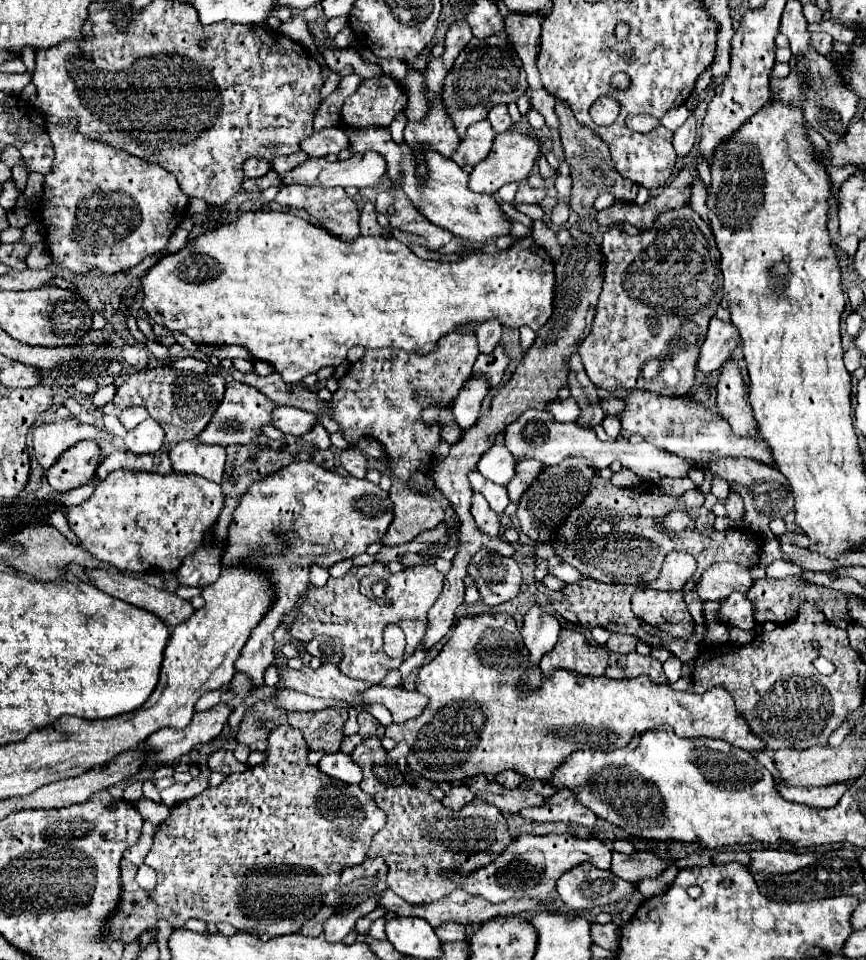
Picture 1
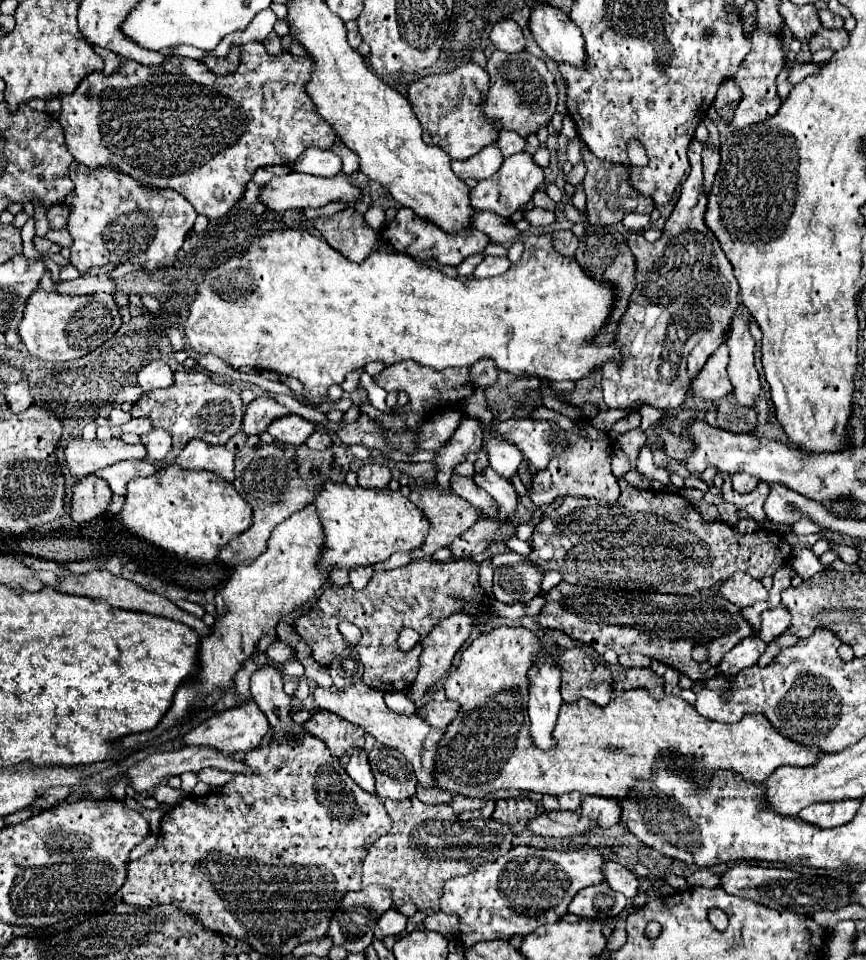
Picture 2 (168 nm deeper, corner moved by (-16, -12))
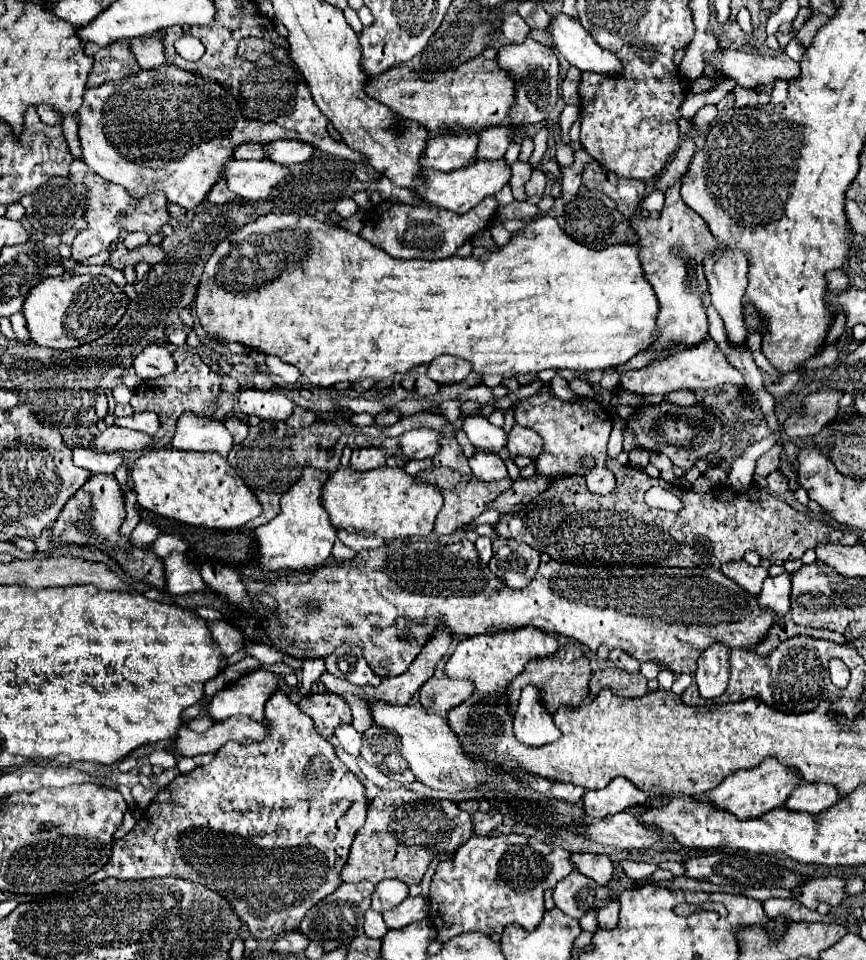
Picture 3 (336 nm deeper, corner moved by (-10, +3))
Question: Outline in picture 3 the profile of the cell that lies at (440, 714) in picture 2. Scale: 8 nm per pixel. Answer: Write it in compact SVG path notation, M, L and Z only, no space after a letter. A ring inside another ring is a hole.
M430 678L420 688L420 704L434 714L446 716L448 710L462 704L474 690L474 684L470 680L454 680L454 678Z

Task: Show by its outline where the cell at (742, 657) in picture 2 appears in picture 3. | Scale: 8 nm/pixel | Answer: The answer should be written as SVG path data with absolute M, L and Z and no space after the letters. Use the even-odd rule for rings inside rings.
M712 644L702 652L698 658L698 670L696 670L696 684L702 698L718 698L722 692L726 692L730 678L730 648L726 644Z

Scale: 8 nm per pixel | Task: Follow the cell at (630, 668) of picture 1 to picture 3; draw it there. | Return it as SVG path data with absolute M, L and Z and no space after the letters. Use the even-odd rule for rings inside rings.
M608 666L604 670L598 670L590 678L590 698L596 696L602 688L610 688L618 696L634 698L634 696L644 696L648 692L648 680L636 672L630 674L626 670L620 670L616 666Z

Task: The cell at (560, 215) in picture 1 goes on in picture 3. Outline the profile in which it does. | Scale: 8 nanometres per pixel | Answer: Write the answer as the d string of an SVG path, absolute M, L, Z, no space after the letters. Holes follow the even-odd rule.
M556 134L554 136L556 138L556 160L558 160L558 164L562 166L562 168L568 168L568 166L572 166L572 162L574 162L574 152L572 152L572 148L570 146L564 146L562 142L560 142L560 134Z

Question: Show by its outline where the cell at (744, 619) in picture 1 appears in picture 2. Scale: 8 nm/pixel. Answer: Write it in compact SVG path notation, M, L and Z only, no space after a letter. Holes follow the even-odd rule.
M780 603L780 605L776 605L772 609L766 609L762 613L762 627L760 627L758 637L764 643L770 643L778 635L782 635L788 627L790 627L790 615L788 615L788 609Z

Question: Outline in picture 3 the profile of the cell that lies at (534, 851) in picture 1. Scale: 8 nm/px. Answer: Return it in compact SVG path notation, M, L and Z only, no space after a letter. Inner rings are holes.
M500 834L500 836L474 836L458 848L454 856L440 862L430 884L430 920L438 928L438 940L448 942L450 938L464 932L482 932L492 938L502 936L506 924L518 922L526 930L534 930L544 914L544 892L552 890L558 880L574 870L572 852L566 848L548 848L548 844L534 844L524 834Z

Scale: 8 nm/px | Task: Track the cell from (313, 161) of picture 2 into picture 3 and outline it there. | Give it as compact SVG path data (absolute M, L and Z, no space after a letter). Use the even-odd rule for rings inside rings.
M274 140L274 144L264 146L264 150L266 150L266 158L284 166L292 166L292 164L308 162L314 156L316 148L300 140Z

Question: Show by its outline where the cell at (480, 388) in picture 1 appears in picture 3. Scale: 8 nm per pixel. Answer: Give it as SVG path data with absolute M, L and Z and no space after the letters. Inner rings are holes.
M418 428L418 430L404 432L400 436L400 446L408 458L424 460L424 458L434 458L438 454L442 438L444 438L444 432L438 432L432 428Z

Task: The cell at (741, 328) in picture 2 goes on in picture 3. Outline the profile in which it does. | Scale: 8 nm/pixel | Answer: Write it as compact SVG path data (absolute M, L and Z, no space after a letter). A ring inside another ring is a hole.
M718 250L714 256L706 256L704 260L704 274L710 286L710 298L712 306L718 310L720 318L724 320L724 330L728 334L728 344L734 348L742 348L746 344L746 322L744 322L744 294L746 294L746 274L748 274L748 264L746 258L740 252L730 252L730 250Z

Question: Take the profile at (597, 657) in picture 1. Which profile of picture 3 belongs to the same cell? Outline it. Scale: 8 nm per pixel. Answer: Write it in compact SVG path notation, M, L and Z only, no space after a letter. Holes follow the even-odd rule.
M568 640L564 646L560 646L554 654L550 656L544 656L544 658L536 658L536 660L530 660L524 668L524 672L512 680L510 688L508 688L508 696L510 696L510 706L512 706L512 712L518 704L518 698L520 698L520 690L522 686L526 684L534 684L534 686L540 686L542 690L542 696L544 696L544 702L546 706L550 708L550 712L554 712L554 708L558 708L560 704L570 704L570 706L580 706L584 702L584 698L588 698L590 694L590 688L588 688L588 682L590 682L590 676L592 676L592 668L590 668L590 660L588 656L584 654L584 646L576 640Z

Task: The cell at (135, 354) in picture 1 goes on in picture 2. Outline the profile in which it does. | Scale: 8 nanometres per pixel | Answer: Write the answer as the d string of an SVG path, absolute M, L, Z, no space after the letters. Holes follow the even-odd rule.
M152 361L138 371L138 385L142 387L144 393L154 391L154 389L170 387L172 383L174 383L172 369L162 361Z

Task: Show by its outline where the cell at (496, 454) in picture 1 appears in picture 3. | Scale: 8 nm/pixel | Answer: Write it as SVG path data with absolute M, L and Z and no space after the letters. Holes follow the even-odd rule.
M470 416L462 424L468 440L474 444L476 450L500 452L506 446L506 432L488 422L484 416Z

